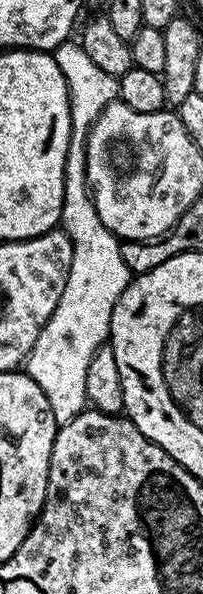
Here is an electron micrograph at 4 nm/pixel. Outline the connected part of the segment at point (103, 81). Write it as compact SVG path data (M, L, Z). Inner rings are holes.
M67 42L59 48L55 48L53 53L56 66L66 79L68 94L70 95L70 145L66 155L66 173L64 174L64 202L62 203L61 227L68 234L72 242L72 266L64 286L64 294L60 294L60 302L48 318L44 330L40 330L40 338L36 338L36 346L30 352L30 357L26 359L24 371L26 375L31 376L44 390L48 402L52 406L54 420L61 426L67 424L72 418L76 418L87 407L86 383L88 382L88 362L109 341L110 323L112 322L112 310L124 294L124 290L130 284L132 274L128 266L124 266L124 258L120 258L120 241L118 237L100 222L100 214L96 214L94 199L90 197L90 188L86 185L86 135L90 133L90 127L100 118L104 106L111 104L113 100L118 99L118 82L112 74L104 74L100 66L92 63L92 58L84 54L81 43Z

